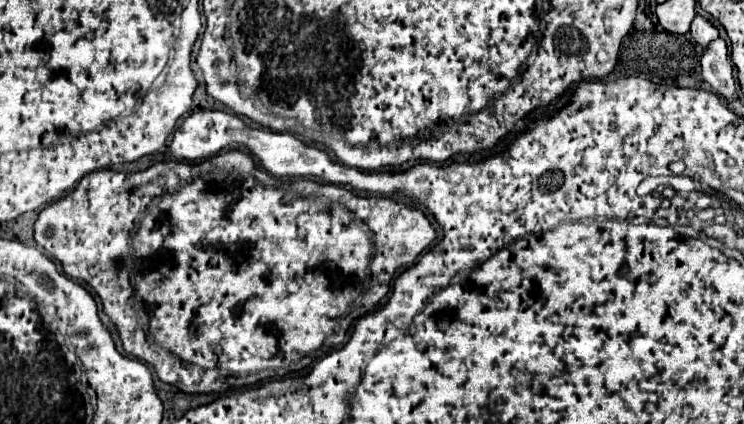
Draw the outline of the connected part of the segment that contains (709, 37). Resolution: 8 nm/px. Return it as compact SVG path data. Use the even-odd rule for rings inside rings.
M698 14L698 16L694 18L694 22L692 22L690 36L692 36L692 40L694 40L696 44L700 44L700 46L706 48L712 40L718 38L718 30L716 30L706 18L702 18L702 16Z

